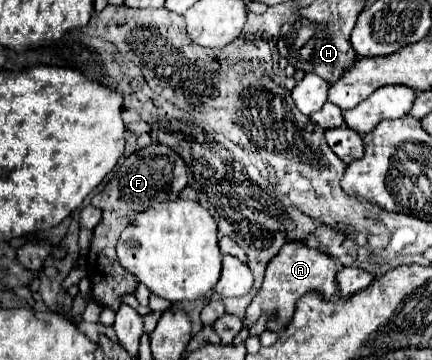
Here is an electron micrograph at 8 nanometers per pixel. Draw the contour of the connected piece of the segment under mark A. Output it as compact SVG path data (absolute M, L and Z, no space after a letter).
M288 242L282 246L282 250L270 260L270 266L266 268L264 284L260 292L254 296L246 310L246 324L252 326L260 316L272 316L272 320L266 322L266 330L278 332L288 326L294 314L294 304L298 298L302 298L306 292L318 292L324 300L332 300L338 294L336 286L336 274L342 270L340 262L334 262L332 258L326 258L326 254L318 254L318 250L310 250L308 246L302 246L302 242Z

